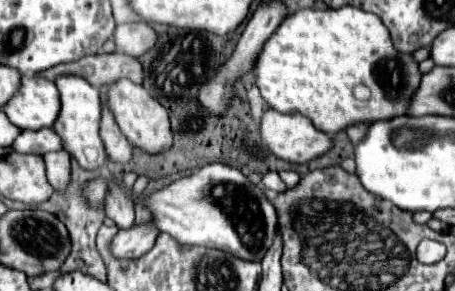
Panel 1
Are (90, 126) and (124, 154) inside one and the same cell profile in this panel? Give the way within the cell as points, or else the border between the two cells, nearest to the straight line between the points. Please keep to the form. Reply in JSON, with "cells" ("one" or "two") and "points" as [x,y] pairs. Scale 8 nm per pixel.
{"cells":"two","points":[[104,105],[102,109],[100,135],[102,136],[102,141],[104,141],[106,153],[109,157],[108,163]]}

